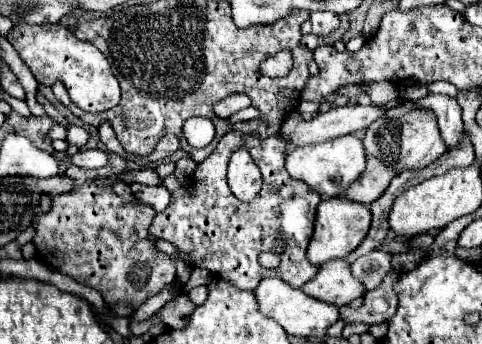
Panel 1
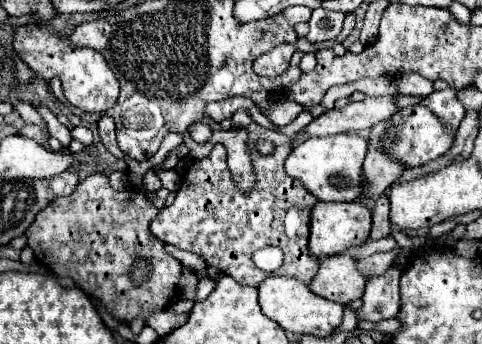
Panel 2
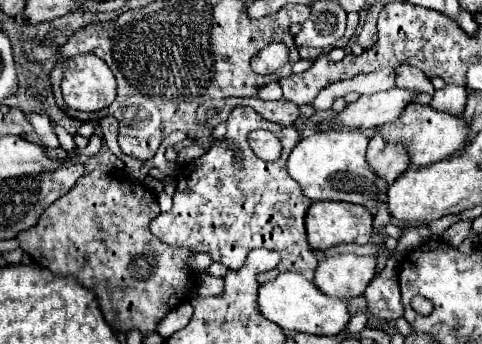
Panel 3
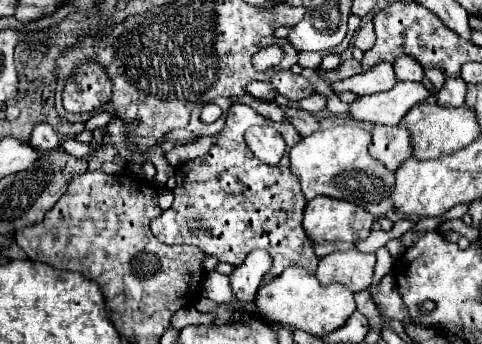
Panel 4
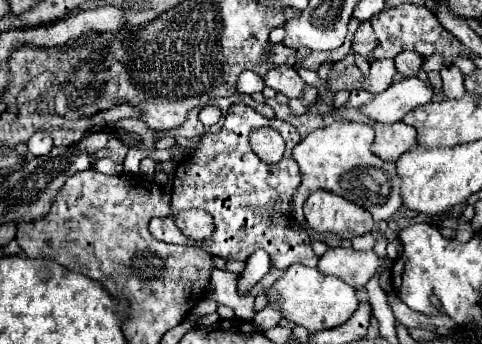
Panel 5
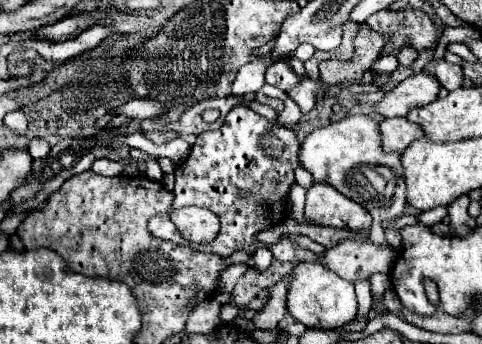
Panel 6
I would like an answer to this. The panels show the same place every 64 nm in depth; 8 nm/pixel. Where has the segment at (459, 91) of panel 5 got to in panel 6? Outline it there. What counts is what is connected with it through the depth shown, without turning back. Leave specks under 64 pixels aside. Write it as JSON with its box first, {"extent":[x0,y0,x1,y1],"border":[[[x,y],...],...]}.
{"extent":[426,60,464,90],"border":[[[436,60],[436,62],[428,62],[426,70],[430,74],[434,74],[440,82],[440,86],[444,86],[446,90],[456,90],[462,86],[464,82],[464,74],[462,68],[456,64],[448,64],[446,60]]]}

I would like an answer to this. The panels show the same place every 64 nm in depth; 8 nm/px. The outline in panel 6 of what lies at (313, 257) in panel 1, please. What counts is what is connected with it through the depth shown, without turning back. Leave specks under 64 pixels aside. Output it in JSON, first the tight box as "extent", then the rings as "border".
{"extent":[304,184,372,232],"border":[[[314,184],[308,190],[304,214],[318,226],[348,228],[352,232],[368,232],[372,226],[372,216],[368,216],[360,204],[340,196],[336,188],[328,188],[328,184]]]}

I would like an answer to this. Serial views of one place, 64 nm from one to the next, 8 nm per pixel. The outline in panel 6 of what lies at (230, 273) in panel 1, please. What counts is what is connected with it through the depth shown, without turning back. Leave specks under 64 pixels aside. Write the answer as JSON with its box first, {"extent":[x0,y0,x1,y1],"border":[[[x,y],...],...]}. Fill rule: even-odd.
{"extent":[148,104,318,264],"border":[[[238,104],[234,106],[226,122],[220,130],[204,132],[196,138],[190,156],[176,166],[176,186],[174,186],[174,202],[172,208],[182,206],[202,206],[212,212],[218,212],[220,220],[220,232],[218,238],[214,238],[208,244],[194,244],[182,238],[182,234],[176,230],[172,220],[168,216],[152,216],[148,222],[148,230],[152,236],[160,240],[170,240],[174,244],[186,246],[192,244],[192,248],[202,252],[212,252],[222,258],[232,256],[236,250],[244,250],[248,254],[254,254],[256,248],[266,246],[274,258],[282,264],[286,262],[318,262],[318,256],[290,238],[280,238],[276,244],[264,244],[256,240],[256,234],[266,230],[268,226],[280,224],[286,218],[286,204],[288,204],[288,192],[294,184],[294,168],[298,168],[298,138],[292,128],[280,126],[276,122],[270,122],[256,114],[252,108]],[[264,134],[278,136],[284,142],[284,158],[268,158],[264,150],[260,148],[260,138]]]}

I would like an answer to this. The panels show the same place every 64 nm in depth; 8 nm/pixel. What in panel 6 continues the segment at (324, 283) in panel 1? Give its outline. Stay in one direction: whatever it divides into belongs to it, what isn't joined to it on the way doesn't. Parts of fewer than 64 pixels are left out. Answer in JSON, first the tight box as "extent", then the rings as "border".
{"extent":[322,240,396,282],"border":[[[344,240],[322,256],[322,264],[348,282],[368,280],[374,272],[390,272],[396,254],[390,246],[378,248],[370,240]]]}

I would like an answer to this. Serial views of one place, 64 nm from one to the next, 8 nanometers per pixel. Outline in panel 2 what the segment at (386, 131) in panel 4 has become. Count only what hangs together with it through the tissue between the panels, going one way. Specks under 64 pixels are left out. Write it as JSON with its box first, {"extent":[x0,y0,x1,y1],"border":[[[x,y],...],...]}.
{"extent":[362,150,404,198],"border":[[[368,150],[364,160],[364,182],[362,182],[362,196],[378,198],[398,176],[404,172],[402,164],[388,160],[384,152]]]}

